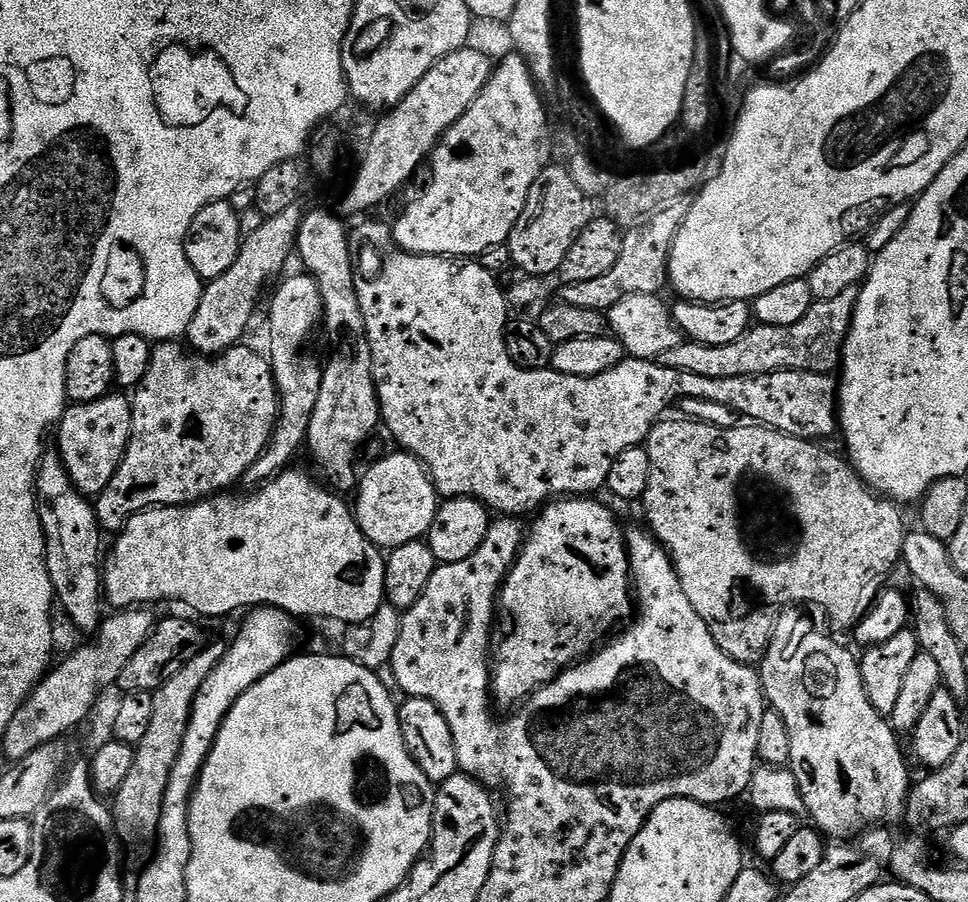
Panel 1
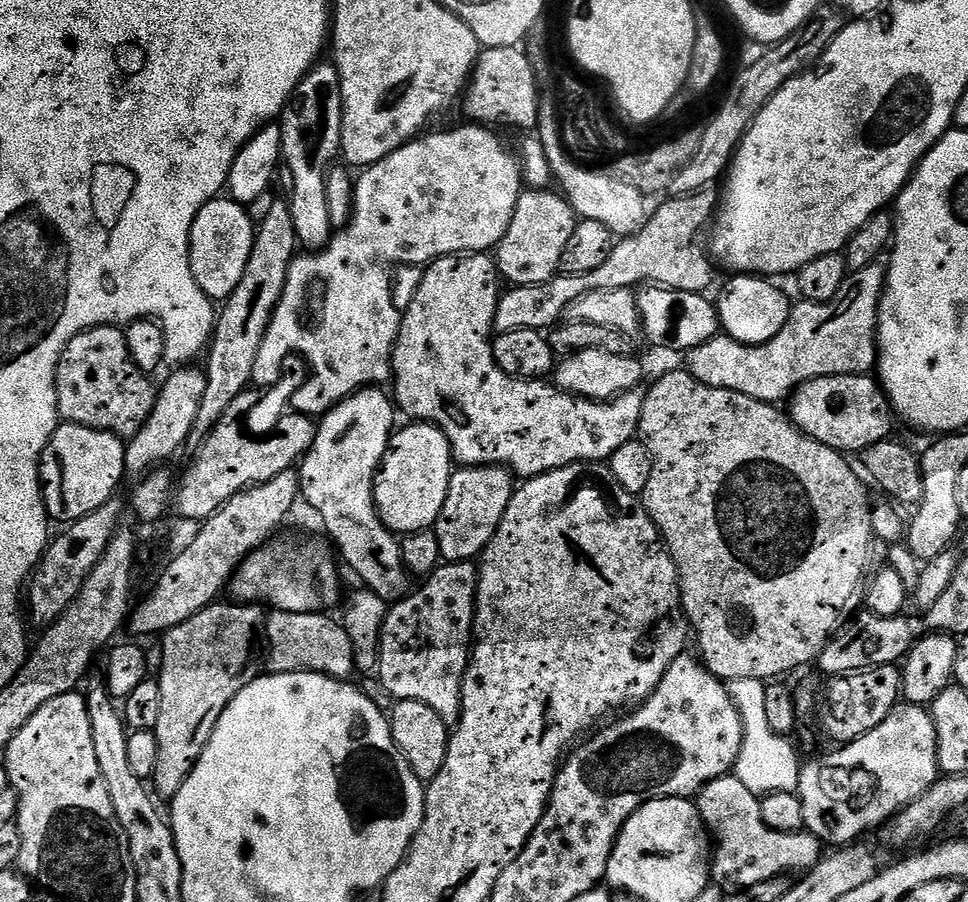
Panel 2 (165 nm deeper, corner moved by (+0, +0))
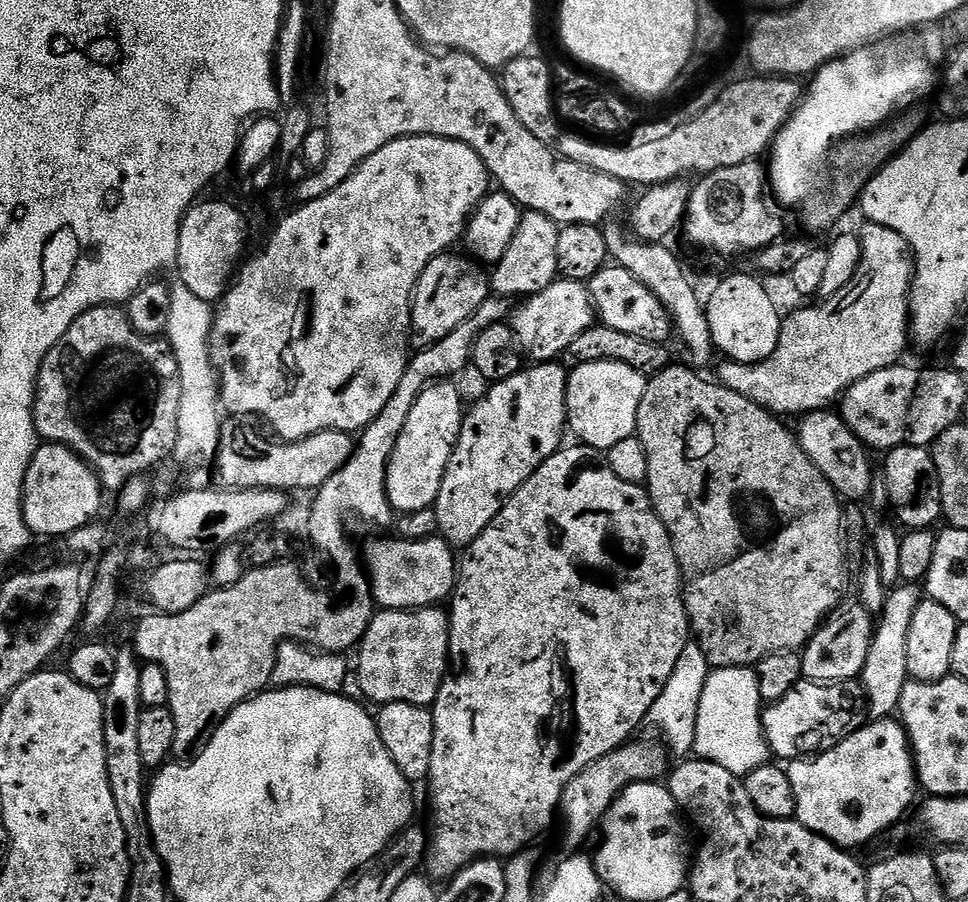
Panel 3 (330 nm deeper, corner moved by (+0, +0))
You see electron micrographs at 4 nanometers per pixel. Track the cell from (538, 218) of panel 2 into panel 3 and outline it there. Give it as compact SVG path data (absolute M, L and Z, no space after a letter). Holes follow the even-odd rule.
M525 211L518 222L518 230L506 246L506 254L490 272L490 288L497 297L527 298L546 290L558 278L558 238L561 225L556 224L546 214Z

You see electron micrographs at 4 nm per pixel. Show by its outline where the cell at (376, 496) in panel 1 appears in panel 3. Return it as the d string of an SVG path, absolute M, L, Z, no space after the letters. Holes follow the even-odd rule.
M437 382L430 385L410 410L410 418L406 418L406 426L402 426L402 434L398 434L398 446L394 446L394 454L390 454L388 473L386 474L386 494L392 503L393 513L426 512L435 505L438 494L442 490L442 480L448 469L448 463L456 443L460 437L460 427L464 425L466 404L460 401L460 392L452 382Z

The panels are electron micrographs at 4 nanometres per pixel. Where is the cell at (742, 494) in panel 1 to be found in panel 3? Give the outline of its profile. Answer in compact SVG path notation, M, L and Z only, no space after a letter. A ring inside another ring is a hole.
M676 362L669 363L668 367L663 368L657 376L649 379L646 386L646 394L642 394L642 406L638 406L638 426L636 427L636 437L642 442L642 446L646 446L646 462L650 462L650 470L648 471L648 483L646 485L648 496L652 500L652 506L656 513L660 516L660 521L664 523L664 529L668 531L668 537L672 540L672 549L676 555L676 561L680 564L680 574L682 577L682 595L684 598L684 606L688 609L688 623L691 631L694 633L695 639L701 646L701 650L705 652L709 664L713 669L718 668L752 668L760 664L767 656L777 654L796 654L808 647L814 633L820 629L821 624L832 615L835 608L839 608L845 599L844 591L848 588L848 560L844 557L844 544L846 545L846 512L842 505L841 497L837 496L835 489L832 488L830 482L818 470L818 466L807 456L806 450L797 440L797 433L791 428L788 429L783 419L777 418L773 413L768 412L765 408L760 408L750 398L746 398L742 394L738 394L734 390L730 390L726 385L719 382L711 384L708 380L703 380L696 372L691 372L688 368Z

